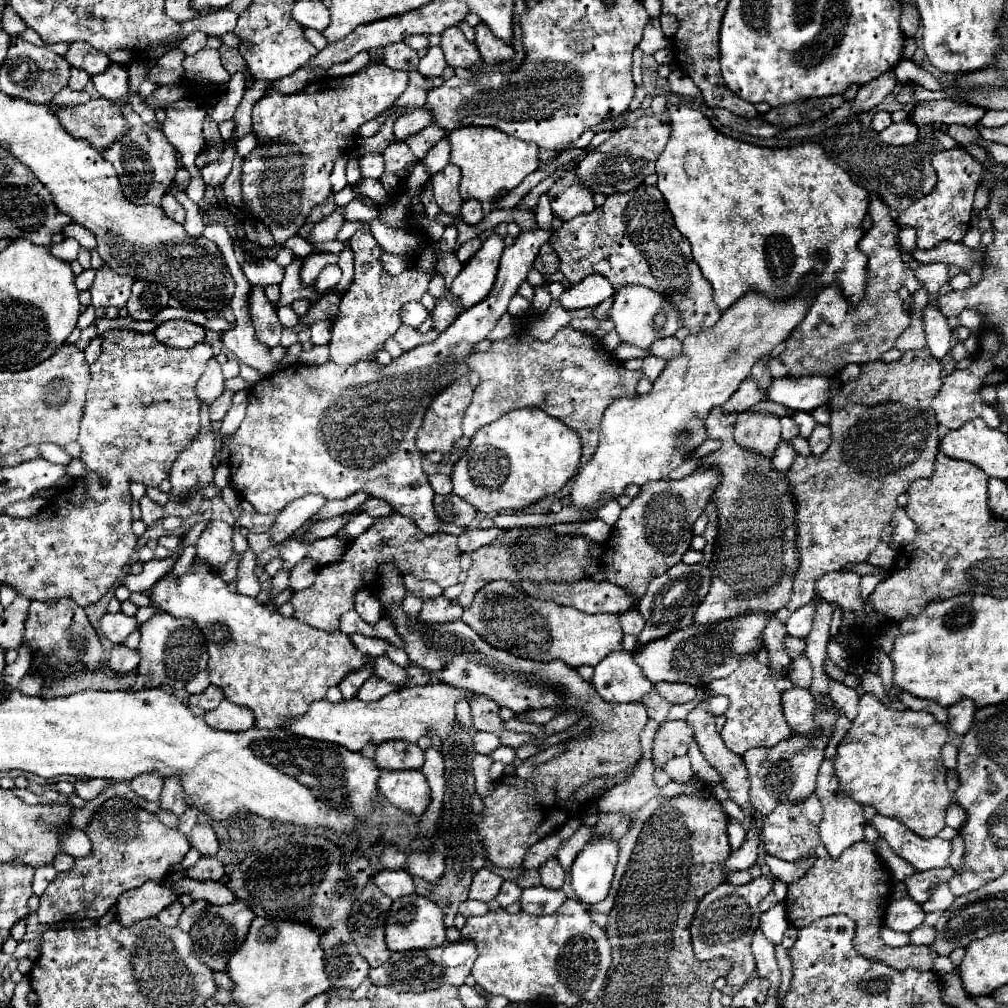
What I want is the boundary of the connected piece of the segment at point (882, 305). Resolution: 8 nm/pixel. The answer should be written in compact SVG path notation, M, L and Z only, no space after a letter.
M875 197L869 199L869 215L873 229L865 233L859 247L869 257L869 285L867 295L859 305L851 305L837 285L825 287L817 293L815 303L809 307L805 319L791 331L787 349L779 355L781 363L789 369L789 377L803 375L835 375L849 363L879 361L881 355L895 347L899 335L909 327L911 317L905 309L899 289L903 287L905 263L899 255L899 227L889 209L883 209Z

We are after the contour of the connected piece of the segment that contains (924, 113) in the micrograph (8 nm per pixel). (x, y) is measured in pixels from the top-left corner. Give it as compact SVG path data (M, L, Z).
M939 99L939 101L925 101L911 111L909 121L913 123L945 123L945 125L975 125L987 109L957 103L953 99Z

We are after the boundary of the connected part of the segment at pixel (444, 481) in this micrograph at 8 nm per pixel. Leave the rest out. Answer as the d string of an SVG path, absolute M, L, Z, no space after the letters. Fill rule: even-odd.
M438 473L429 476L431 487L435 489L435 493L439 495L449 495L453 491L453 483L451 477L445 473Z

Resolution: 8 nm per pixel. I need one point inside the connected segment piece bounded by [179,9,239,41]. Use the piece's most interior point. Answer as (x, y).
(224, 21)

